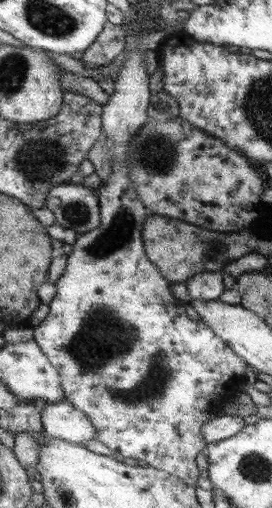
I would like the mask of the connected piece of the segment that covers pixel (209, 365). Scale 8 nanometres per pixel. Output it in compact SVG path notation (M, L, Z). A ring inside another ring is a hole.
M136 48L136 50L128 52L126 60L122 64L120 77L115 81L115 91L108 104L104 107L103 125L104 136L114 145L112 150L116 151L116 156L112 158L113 168L112 175L107 177L98 191L100 200L101 226L91 230L89 234L78 236L77 242L73 245L72 253L68 256L66 269L62 277L55 283L56 295L48 304L50 312L36 327L34 327L34 339L43 348L43 353L47 355L49 361L59 370L61 380L65 389L66 400L71 402L73 406L81 409L85 414L89 415L91 422L98 430L98 438L101 443L107 446L111 451L121 454L123 457L134 458L136 460L144 460L148 466L166 470L175 476L178 476L183 482L189 483L191 486L198 486L200 482L201 472L197 468L195 458L199 454L205 452L208 448L208 442L204 437L204 426L215 416L222 414L223 407L232 395L241 391L241 386L245 382L245 360L233 351L232 346L228 345L224 339L220 337L206 322L195 321L189 318L185 303L175 298L171 292L172 283L165 278L160 268L148 258L145 250L142 231L145 222L150 217L150 210L145 206L144 200L134 189L133 179L130 177L130 164L128 161L128 152L130 151L130 142L135 135L148 123L150 116L148 108L151 106L152 96L151 88L149 88L149 74L145 66L145 51Z

